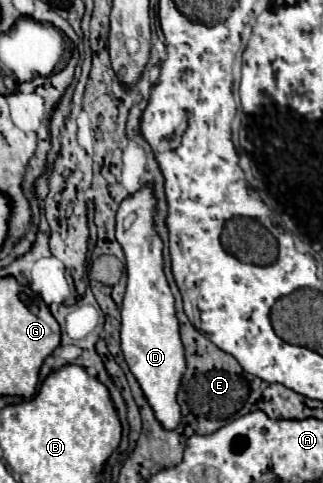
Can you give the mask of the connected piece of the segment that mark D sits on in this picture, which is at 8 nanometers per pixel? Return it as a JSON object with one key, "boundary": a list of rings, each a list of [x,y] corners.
{"boundary":[[[143,185],[137,193],[125,199],[117,211],[117,241],[127,259],[127,291],[121,303],[121,349],[161,425],[165,429],[175,429],[181,417],[175,393],[183,377],[185,353],[179,337],[173,295],[163,273],[163,241],[153,229],[153,215],[155,197],[151,185]]]}

